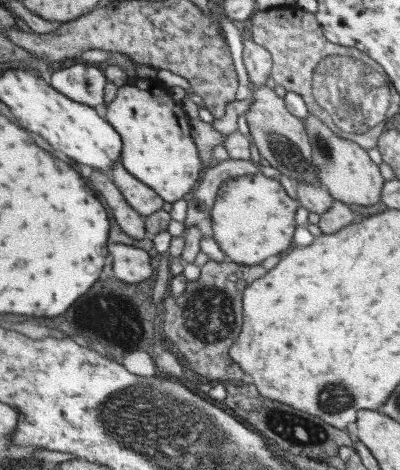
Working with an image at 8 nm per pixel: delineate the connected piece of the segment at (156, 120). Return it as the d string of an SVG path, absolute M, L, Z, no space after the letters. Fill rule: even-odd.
M146 80L118 87L115 97L105 104L105 120L122 141L121 165L136 180L155 190L163 202L170 203L189 196L200 170L189 119L180 106L179 101L174 101L168 93L156 91Z

